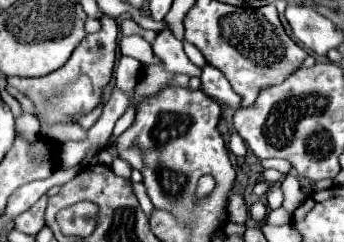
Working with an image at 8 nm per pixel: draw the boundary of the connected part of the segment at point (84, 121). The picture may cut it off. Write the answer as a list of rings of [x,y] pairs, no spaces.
[[[103,101],[91,111],[91,113],[87,113],[87,115],[83,115],[83,117],[79,117],[77,119],[77,123],[83,127],[83,129],[91,129],[93,125],[95,125],[95,121],[99,119],[99,115],[101,115],[101,109],[103,109]]]

